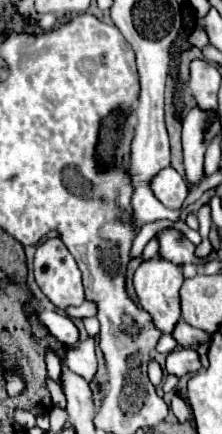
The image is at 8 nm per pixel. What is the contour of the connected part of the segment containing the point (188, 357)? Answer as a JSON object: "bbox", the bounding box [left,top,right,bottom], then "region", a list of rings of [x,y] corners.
{"bbox":[166,347,202,377],"region":[[[194,347],[172,351],[166,359],[166,371],[174,373],[178,377],[188,375],[188,373],[196,373],[200,367],[202,367],[200,365],[200,355]]]}

